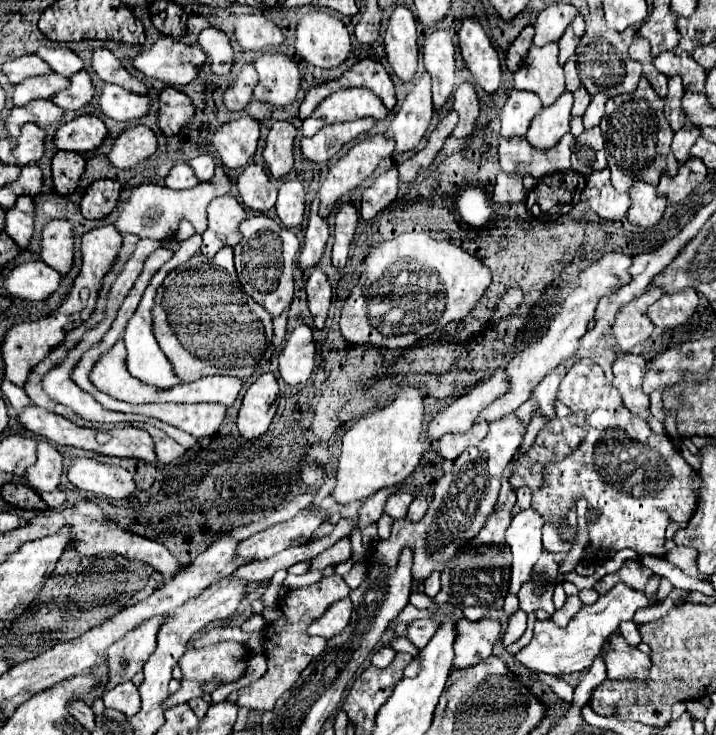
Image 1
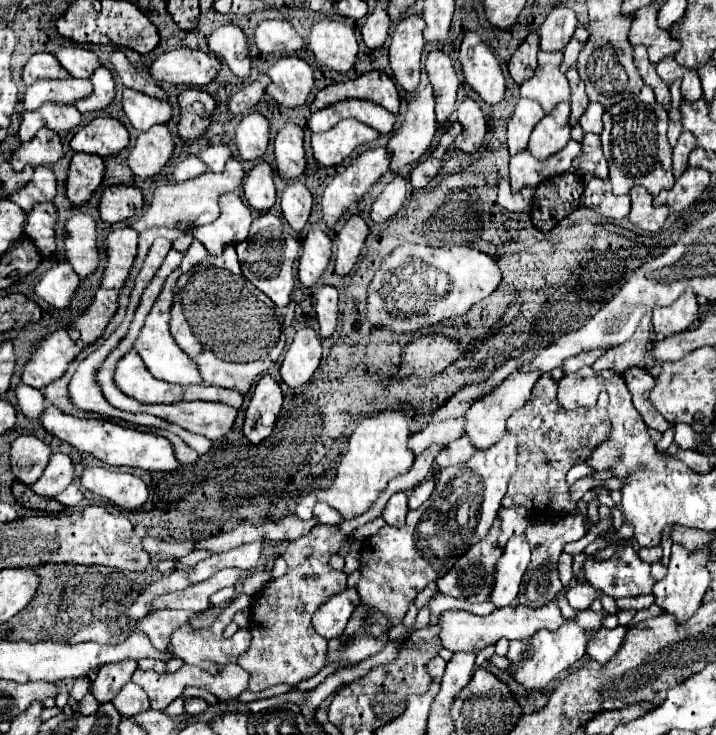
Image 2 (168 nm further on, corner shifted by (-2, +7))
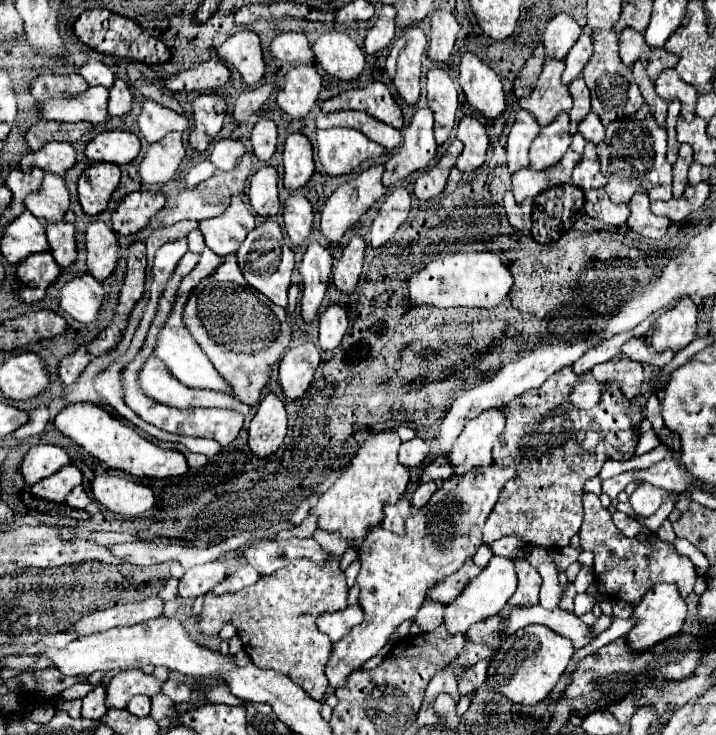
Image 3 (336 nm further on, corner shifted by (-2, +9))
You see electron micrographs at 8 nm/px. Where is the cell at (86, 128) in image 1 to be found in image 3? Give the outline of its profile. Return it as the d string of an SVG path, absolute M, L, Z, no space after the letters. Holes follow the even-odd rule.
M104 131L86 147L86 157L114 165L126 165L140 153L140 139L130 131Z

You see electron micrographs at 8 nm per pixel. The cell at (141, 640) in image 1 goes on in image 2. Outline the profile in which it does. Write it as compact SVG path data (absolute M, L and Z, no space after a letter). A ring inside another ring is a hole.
M130 659L102 665L96 681L92 683L92 695L98 699L98 703L112 701L112 697L120 691L120 685L124 685L132 677L132 673L136 671L136 665L138 663Z

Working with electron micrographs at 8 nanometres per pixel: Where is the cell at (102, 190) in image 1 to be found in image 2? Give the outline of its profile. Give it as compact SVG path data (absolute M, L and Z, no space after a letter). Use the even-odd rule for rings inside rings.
M110 185L102 191L100 197L100 219L106 223L118 223L134 215L138 207L142 207L144 199L140 189L132 185Z

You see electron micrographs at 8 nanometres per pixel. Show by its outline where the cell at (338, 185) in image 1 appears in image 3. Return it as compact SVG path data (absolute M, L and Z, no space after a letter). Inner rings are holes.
M374 165L364 173L354 175L350 181L342 183L324 203L320 215L322 215L322 223L320 223L320 231L322 235L330 241L330 245L338 245L340 239L344 237L344 233L358 223L358 219L370 209L374 207L374 203L386 195L386 187L382 185L382 173L384 173L384 165Z

